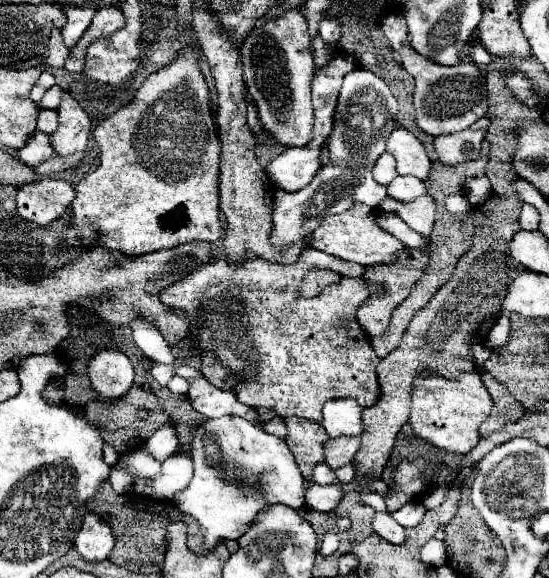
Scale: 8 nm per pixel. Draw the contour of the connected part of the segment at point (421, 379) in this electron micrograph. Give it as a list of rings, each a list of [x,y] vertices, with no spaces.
[[[424,370],[414,378],[412,384],[412,412],[408,422],[416,436],[424,438],[436,448],[454,454],[468,454],[472,448],[478,446],[478,426],[490,416],[490,410],[492,398],[476,372],[462,374],[454,380],[446,380],[444,376]]]

